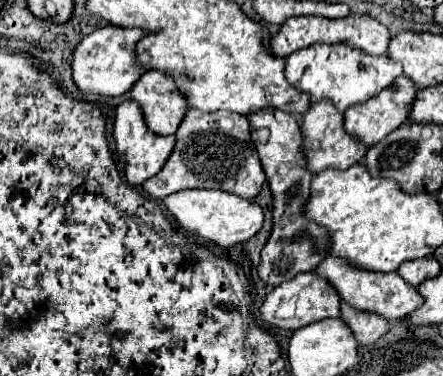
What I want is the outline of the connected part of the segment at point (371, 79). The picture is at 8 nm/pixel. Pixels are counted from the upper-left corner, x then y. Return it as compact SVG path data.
M313 44L305 50L293 52L285 60L285 78L291 86L311 94L311 104L319 100L331 100L339 112L377 96L401 74L403 68L399 62L393 62L387 56L369 56L363 50L347 44Z

